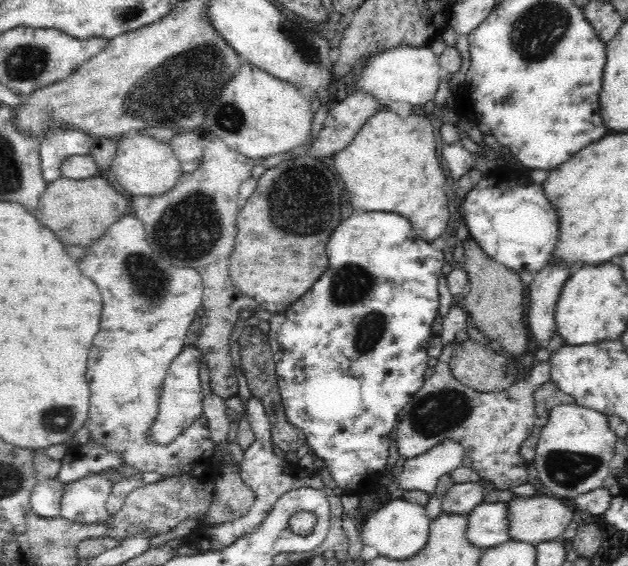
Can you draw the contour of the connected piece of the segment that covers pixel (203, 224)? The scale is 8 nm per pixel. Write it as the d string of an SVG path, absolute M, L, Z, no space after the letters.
M206 135L203 138L204 162L193 173L183 173L174 188L162 196L134 196L130 197L134 215L140 220L145 228L145 241L156 255L174 267L194 268L199 271L203 281L204 314L201 316L201 333L194 345L201 351L203 359L208 364L210 371L209 387L214 396L226 399L230 395L238 394L238 384L235 365L230 357L230 342L232 330L238 320L245 318L259 310L259 306L250 297L241 293L233 284L229 274L229 259L234 247L237 235L238 193L242 182L251 178L251 171L255 164L252 159L231 150L226 143L220 143L216 135Z

